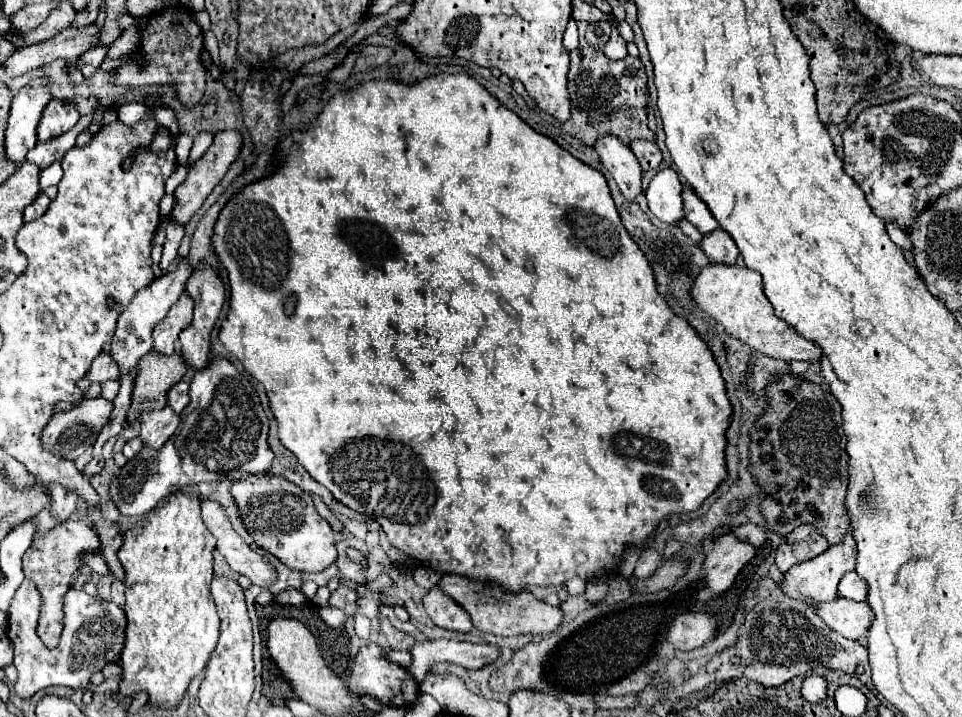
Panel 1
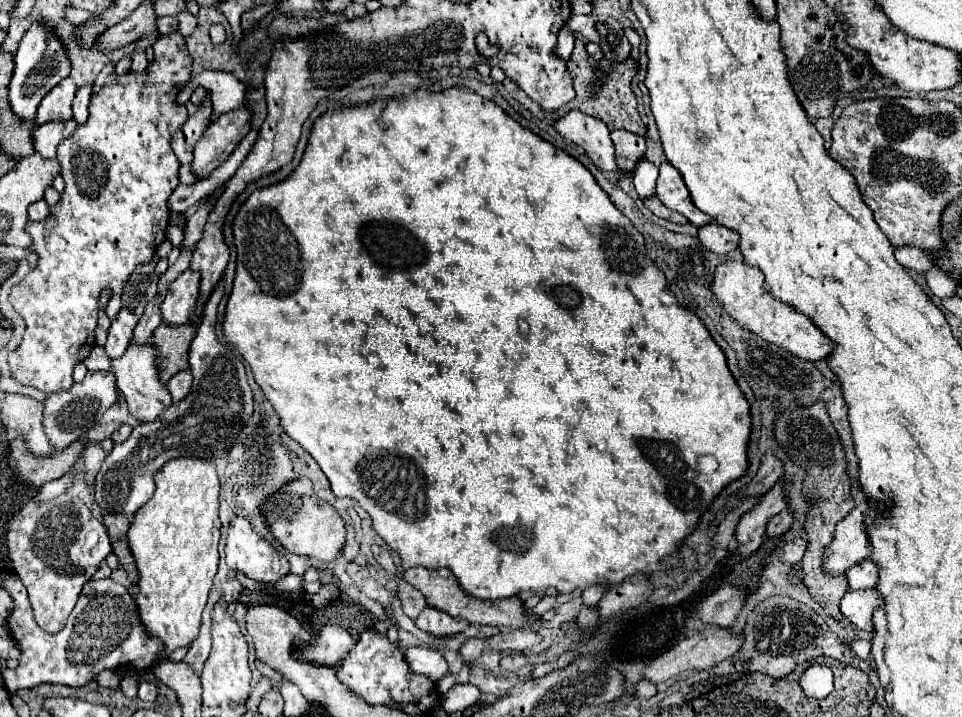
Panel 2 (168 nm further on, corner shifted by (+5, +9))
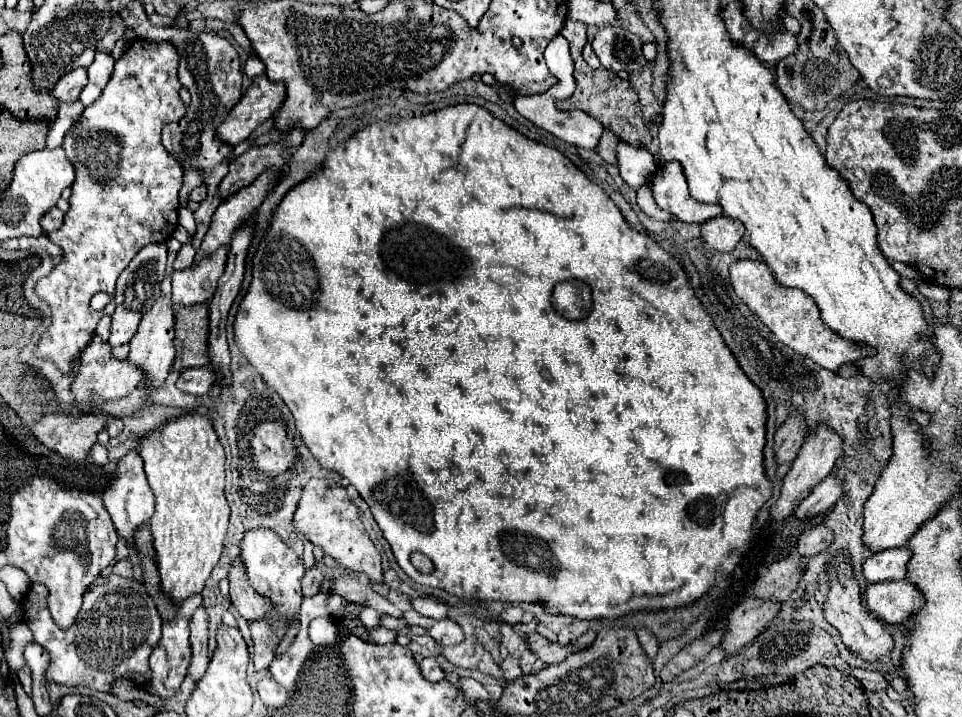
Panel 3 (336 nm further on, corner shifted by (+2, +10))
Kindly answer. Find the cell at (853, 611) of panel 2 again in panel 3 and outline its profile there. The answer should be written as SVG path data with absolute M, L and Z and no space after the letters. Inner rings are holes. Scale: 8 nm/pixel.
M908 580L876 582L866 588L866 608L888 624L904 624L922 606L924 596Z

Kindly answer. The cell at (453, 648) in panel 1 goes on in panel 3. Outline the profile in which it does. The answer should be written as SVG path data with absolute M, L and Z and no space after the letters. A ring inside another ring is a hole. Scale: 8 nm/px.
M588 630L586 634L582 634L580 638L576 638L574 642L568 642L568 644L558 644L558 642L554 644L554 642L542 638L540 634L532 632L532 634L528 634L526 644L528 644L528 648L530 648L540 660L544 660L546 664L560 664L560 662L564 662L568 656L590 648L594 640L596 640L596 634L594 634L592 630Z

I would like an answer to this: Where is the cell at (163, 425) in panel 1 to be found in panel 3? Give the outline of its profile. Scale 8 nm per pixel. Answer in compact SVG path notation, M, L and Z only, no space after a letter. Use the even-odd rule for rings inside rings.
M164 276L162 280L162 294L160 298L154 302L154 306L142 316L140 326L136 330L136 336L130 340L130 354L128 360L132 364L138 364L140 368L144 368L146 378L152 382L154 388L158 388L166 376L168 370L174 362L174 304L172 304L172 288L170 288L172 278Z

